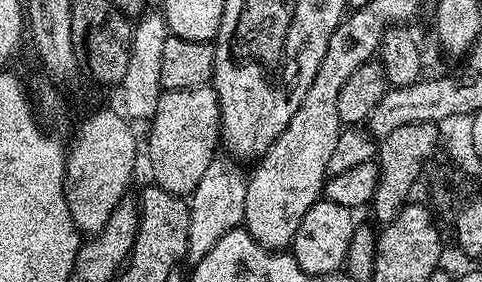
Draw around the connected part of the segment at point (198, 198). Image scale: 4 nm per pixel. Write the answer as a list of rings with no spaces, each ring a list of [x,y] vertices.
[[[216,156],[204,170],[200,183],[196,190],[191,192],[188,203],[189,208],[189,230],[187,261],[191,265],[198,264],[204,255],[208,254],[216,242],[234,228],[243,223],[244,198],[247,197],[247,175],[237,165],[237,161],[229,157]]]

